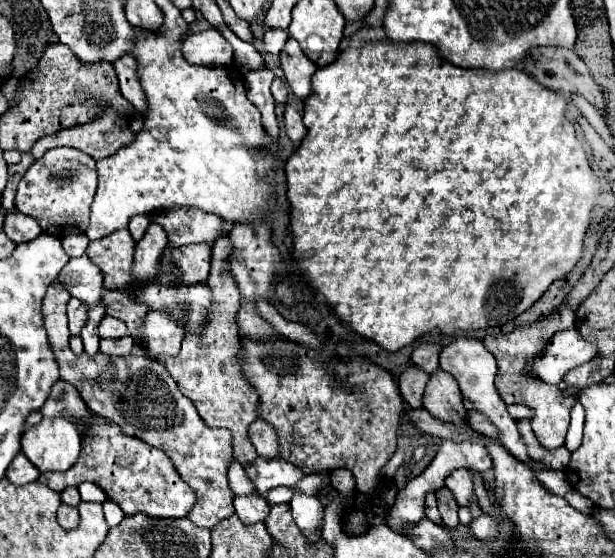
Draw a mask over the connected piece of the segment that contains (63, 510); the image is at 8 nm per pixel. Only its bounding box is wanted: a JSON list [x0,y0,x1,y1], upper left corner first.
[57,504,79,530]

